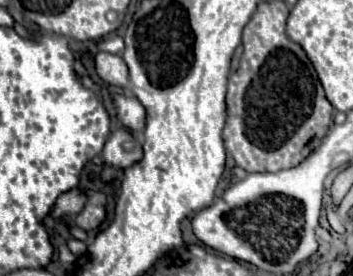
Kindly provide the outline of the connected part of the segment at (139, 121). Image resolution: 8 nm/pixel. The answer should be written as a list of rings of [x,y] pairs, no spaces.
[[[113,96],[117,106],[117,118],[129,130],[145,130],[145,108],[137,98],[131,96]]]

